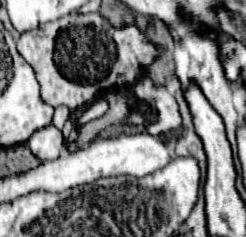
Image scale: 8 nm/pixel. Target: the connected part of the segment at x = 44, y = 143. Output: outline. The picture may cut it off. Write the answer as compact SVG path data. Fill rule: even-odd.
M50 124L50 126L32 134L32 138L28 140L28 148L40 160L54 160L64 150L64 136L54 124Z

